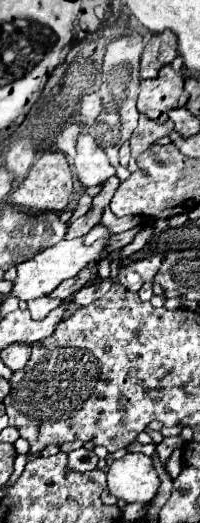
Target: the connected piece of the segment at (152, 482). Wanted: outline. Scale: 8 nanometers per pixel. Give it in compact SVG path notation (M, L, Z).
M126 454L114 460L108 472L108 490L124 502L150 502L160 488L160 478L152 458L144 454Z

